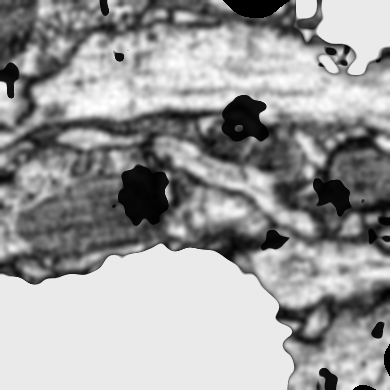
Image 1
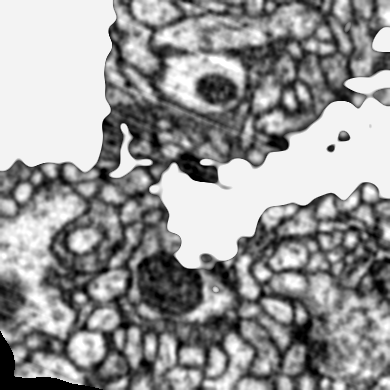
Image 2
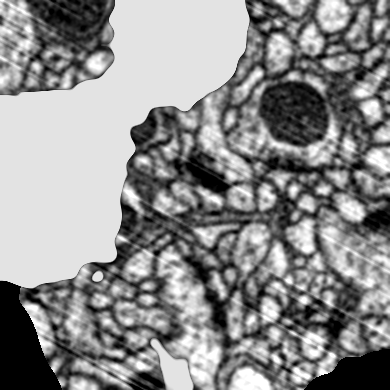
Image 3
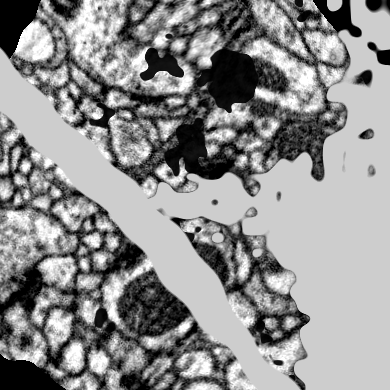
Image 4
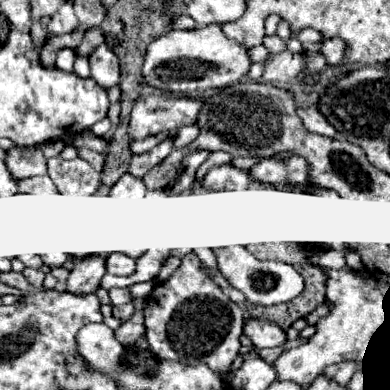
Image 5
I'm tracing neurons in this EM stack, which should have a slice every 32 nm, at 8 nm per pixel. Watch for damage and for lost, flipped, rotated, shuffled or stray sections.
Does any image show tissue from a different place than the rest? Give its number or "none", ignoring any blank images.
1

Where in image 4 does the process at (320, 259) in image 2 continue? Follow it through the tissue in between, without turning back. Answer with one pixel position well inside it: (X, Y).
(44, 203)

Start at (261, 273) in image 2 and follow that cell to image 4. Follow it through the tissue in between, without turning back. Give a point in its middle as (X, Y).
(93, 240)

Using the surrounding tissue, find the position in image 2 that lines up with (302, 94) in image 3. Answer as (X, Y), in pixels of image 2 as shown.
(153, 297)

